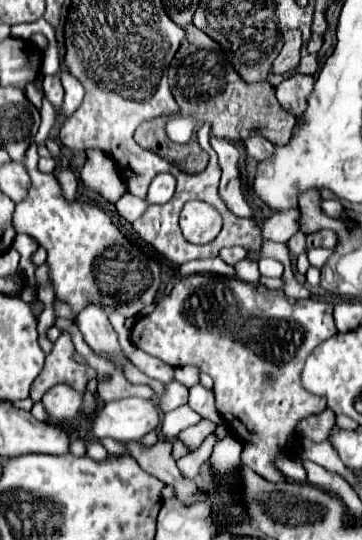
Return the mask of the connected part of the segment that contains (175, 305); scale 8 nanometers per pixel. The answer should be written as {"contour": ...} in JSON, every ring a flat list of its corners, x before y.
{"contour":[[195,273,177,279,169,297,157,301,155,311,137,321,133,329,133,341,145,353,159,357,171,367,201,367,213,379,215,403,223,421,227,423,231,435,243,441,241,461,249,469,255,469,255,473,259,473,267,481,281,481,285,477,273,467,273,457,279,451,289,451,291,447,295,447,293,425,297,425,301,417,325,409,325,397,317,397,301,385,301,371,309,353,319,343,327,341,337,333,331,313,331,303,315,299,291,299,283,291,273,291,261,285,245,283,237,277,225,279,225,275]]}

